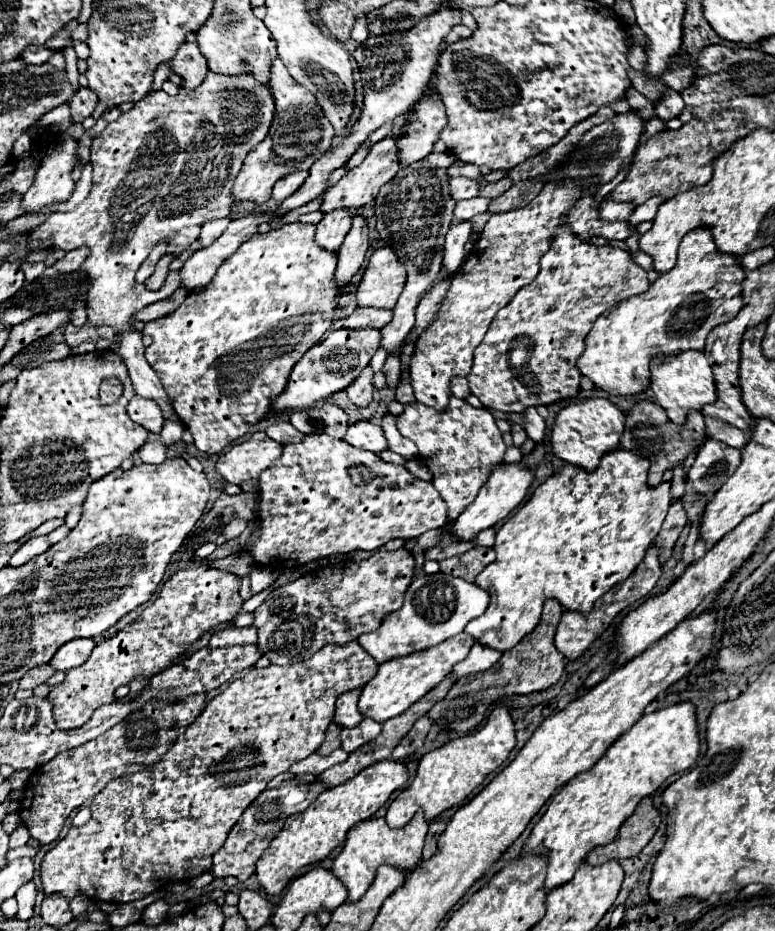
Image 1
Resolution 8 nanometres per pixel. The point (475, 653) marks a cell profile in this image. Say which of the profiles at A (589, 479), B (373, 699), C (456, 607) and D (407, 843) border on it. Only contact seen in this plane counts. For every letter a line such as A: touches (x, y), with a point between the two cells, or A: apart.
A: touches (488, 647)
B: touches (461, 660)
C: apart
D: apart

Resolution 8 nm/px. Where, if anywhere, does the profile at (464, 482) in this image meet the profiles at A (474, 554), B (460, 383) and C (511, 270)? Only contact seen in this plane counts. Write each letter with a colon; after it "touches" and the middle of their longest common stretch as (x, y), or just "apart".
A: apart
B: touches (459, 398)
C: touches (435, 408)

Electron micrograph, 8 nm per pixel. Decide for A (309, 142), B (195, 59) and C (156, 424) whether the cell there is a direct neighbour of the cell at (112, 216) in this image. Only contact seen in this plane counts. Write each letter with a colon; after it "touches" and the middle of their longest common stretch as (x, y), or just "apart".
A: touches (256, 144)
B: touches (198, 86)
C: touches (154, 401)

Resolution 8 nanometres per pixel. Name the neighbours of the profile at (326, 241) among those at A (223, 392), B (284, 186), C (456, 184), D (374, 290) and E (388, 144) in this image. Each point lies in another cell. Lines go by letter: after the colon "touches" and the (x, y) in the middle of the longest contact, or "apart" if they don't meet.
A: touches (319, 245)
B: apart
C: apart
D: apart
E: touches (335, 209)

